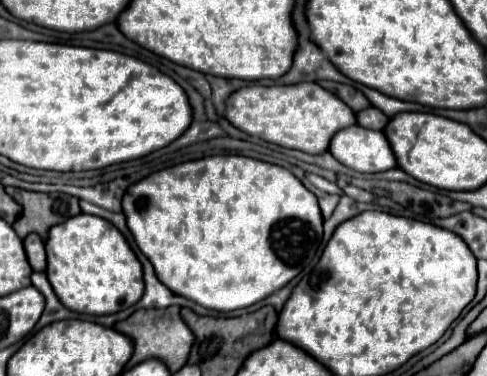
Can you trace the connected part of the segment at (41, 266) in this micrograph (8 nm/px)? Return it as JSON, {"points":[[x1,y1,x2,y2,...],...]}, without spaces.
{"points":[[27,234,27,238,23,240,25,252,27,252,27,260,31,264,31,268,35,272,43,272,47,266,47,256,45,256,45,246,43,240,37,234]]}

